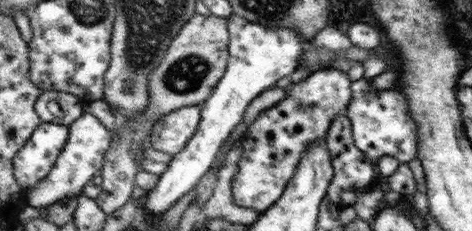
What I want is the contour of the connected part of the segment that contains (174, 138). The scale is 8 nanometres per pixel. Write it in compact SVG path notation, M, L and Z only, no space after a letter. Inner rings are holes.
M190 105L171 111L151 127L150 148L168 155L180 154L197 133L201 123L201 108Z

